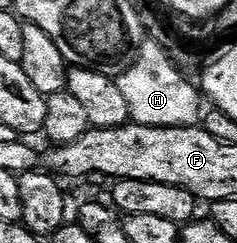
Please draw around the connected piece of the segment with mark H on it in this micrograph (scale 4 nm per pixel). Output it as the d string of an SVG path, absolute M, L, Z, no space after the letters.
M153 38L145 42L146 45L143 43L139 47L138 58L131 68L117 77L120 94L128 104L130 120L136 124L161 128L189 128L197 125L200 120L199 89L183 76L182 71L170 61L168 54Z

